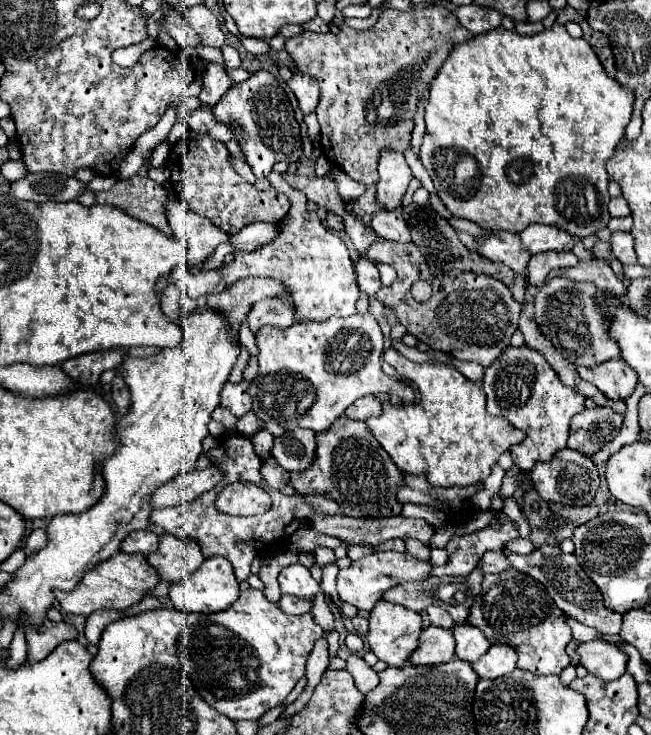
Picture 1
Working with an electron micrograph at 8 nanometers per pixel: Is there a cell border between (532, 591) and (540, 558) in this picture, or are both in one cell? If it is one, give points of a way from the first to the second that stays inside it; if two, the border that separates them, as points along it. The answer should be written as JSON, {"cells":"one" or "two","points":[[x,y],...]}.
{"cells":"two","points":[[511,567],[541,582],[546,587],[549,595],[553,597],[556,606],[561,608],[562,612],[567,614],[567,617]]}

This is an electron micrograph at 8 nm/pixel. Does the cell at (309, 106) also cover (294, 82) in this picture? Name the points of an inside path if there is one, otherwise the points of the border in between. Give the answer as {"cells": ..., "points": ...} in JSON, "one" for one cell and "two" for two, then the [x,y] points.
{"cells":"one","points":[[304,94]]}

